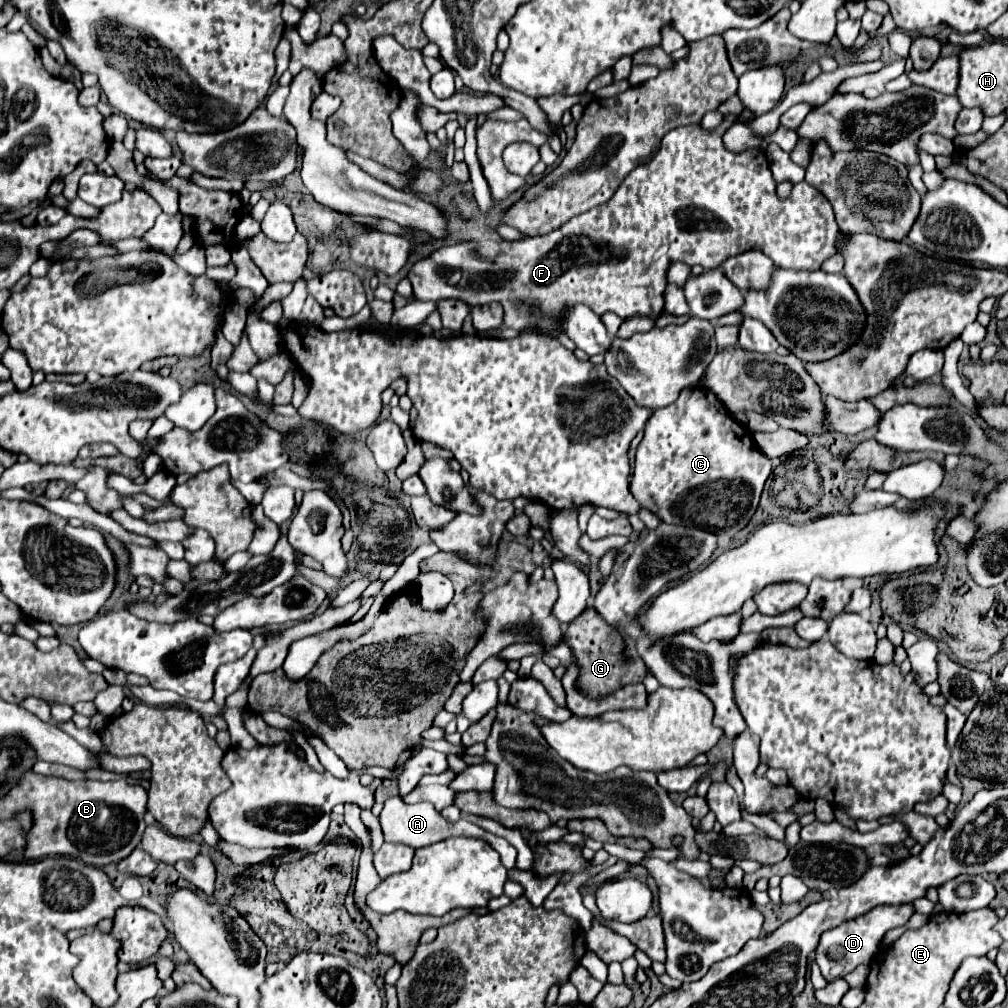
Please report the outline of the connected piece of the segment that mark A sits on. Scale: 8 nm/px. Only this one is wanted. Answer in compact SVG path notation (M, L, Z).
M393 796L385 802L385 808L381 812L381 828L383 828L383 838L385 842L401 842L401 844L407 844L407 846L413 846L413 848L421 848L421 846L429 846L433 842L439 842L439 840L445 840L449 836L475 836L475 838L485 838L501 856L501 862L505 864L505 868L513 868L515 866L515 856L517 856L517 850L505 840L505 838L499 838L475 824L471 824L469 820L461 818L459 822L451 824L447 822L435 808L433 804L429 802L417 802L417 804L405 804L403 796Z

